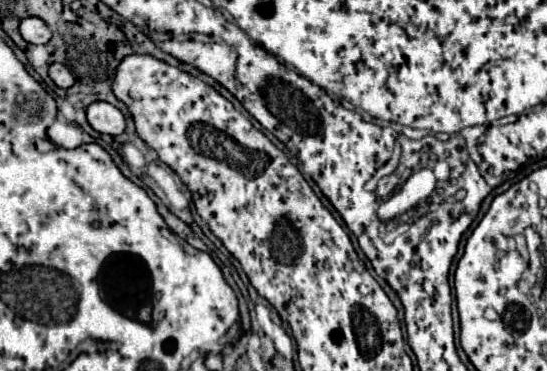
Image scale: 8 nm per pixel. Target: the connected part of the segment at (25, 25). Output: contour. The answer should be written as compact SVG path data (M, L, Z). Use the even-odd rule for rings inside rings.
M25 18L19 26L21 36L29 44L47 44L51 40L49 26L41 18Z

